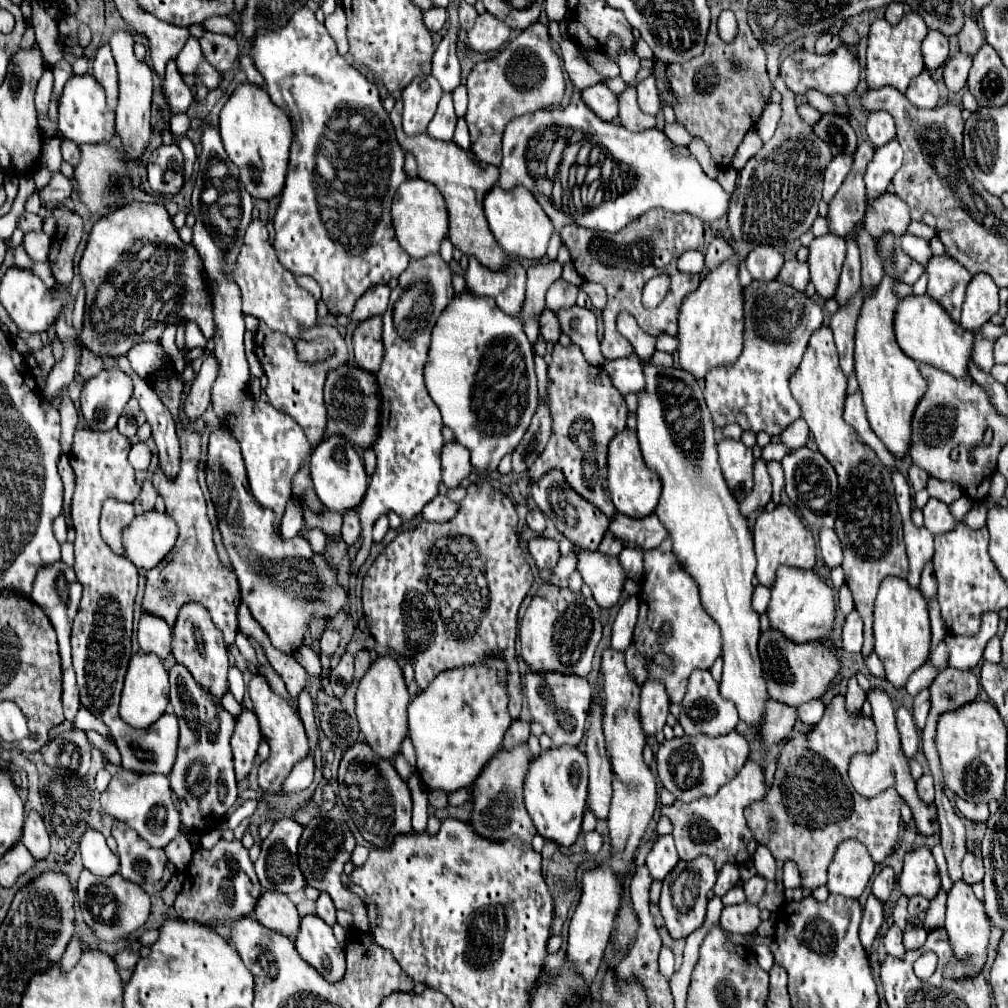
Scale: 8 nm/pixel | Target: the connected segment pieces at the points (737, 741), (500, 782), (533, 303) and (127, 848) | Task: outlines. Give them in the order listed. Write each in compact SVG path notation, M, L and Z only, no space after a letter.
M736 731L728 733L728 735L722 735L722 737L708 737L708 735L698 735L698 737L690 737L686 739L688 743L688 749L696 753L696 757L700 759L702 763L702 781L694 787L688 787L688 789L680 789L678 785L664 785L670 793L676 795L676 799L684 801L684 803L690 803L698 797L710 797L714 795L726 781L730 781L738 769L742 769L742 765L746 763L748 755L750 755L750 747L748 747L748 741L738 735Z
M526 743L510 747L510 749L500 749L490 763L482 769L480 777L476 779L472 787L472 821L470 825L474 827L476 833L480 833L486 839L504 839L504 837L520 837L526 843L532 841L536 835L536 827L532 825L532 819L524 807L522 801L522 787L524 787L524 777L528 773L528 765L532 761L532 753Z
M557 260L548 263L534 263L528 269L528 287L526 287L526 301L518 315L518 319L524 323L528 317L536 317L544 311L544 295L548 287L560 279L562 265Z
M116 823L112 837L118 845L120 875L134 883L158 883L168 863L164 849L154 849L142 841L142 837L126 837L128 825Z

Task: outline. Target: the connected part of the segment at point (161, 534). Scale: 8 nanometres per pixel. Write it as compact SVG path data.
M146 511L138 517L134 517L132 525L126 527L124 531L124 547L126 547L126 557L138 567L138 569L152 569L154 565L158 565L158 561L162 557L166 557L166 553L174 547L178 539L178 525L172 521L172 517L168 517L166 513L158 513L158 511Z

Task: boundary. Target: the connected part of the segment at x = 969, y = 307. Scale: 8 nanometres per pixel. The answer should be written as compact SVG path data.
M986 273L974 275L966 291L960 325L968 331L980 329L980 325L990 321L990 317L998 313L998 305L998 285L994 285L992 277Z

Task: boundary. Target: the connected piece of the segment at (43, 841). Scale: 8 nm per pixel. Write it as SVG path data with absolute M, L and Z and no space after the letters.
M30 811L30 815L26 817L24 833L22 833L22 843L24 843L26 849L36 857L36 861L46 859L48 853L50 853L48 831L46 831L46 827L44 827L42 817L40 817L36 811Z

